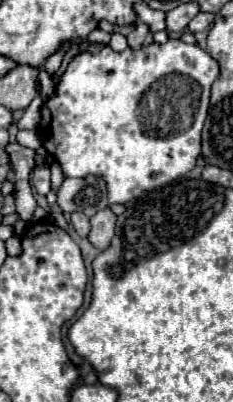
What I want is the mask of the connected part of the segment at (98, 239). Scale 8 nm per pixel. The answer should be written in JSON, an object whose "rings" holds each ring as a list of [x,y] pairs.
{"rings":[[[109,207],[97,211],[91,217],[91,231],[87,235],[89,243],[97,249],[105,249],[109,247],[109,239],[113,237],[113,227],[115,227],[115,215]]]}

